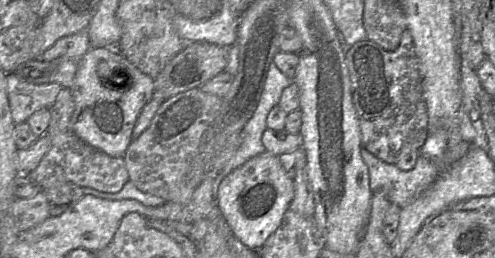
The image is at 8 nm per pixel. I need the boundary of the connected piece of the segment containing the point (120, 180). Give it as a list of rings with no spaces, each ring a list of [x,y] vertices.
[[[61,88],[50,108],[50,123],[44,135],[50,138],[51,147],[29,177],[41,191],[64,183],[88,187],[100,192],[117,193],[129,181],[123,157],[111,157],[79,139],[73,132],[70,119],[75,105],[68,88]]]

